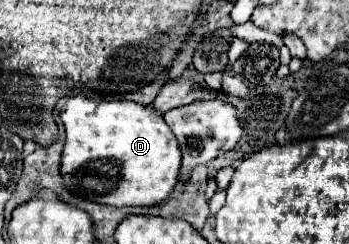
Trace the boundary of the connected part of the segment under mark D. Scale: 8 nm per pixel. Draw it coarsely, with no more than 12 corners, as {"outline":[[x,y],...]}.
{"outline":[[73,95],[63,187],[151,207],[181,151],[151,105]]}

